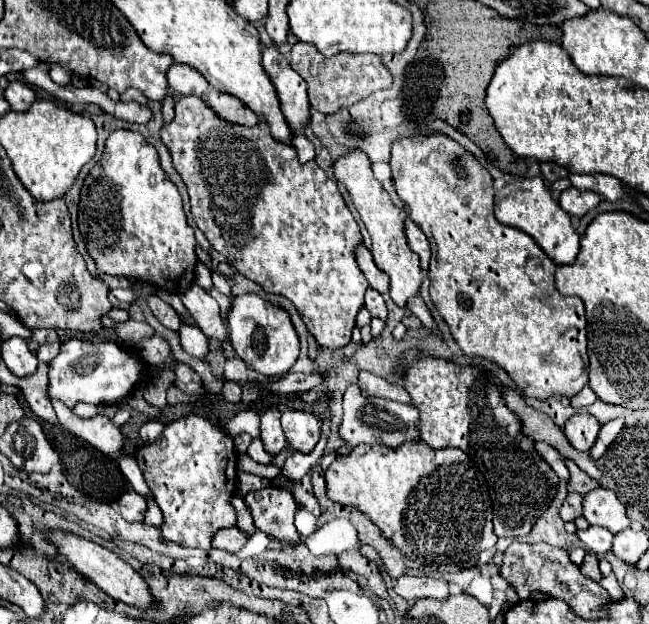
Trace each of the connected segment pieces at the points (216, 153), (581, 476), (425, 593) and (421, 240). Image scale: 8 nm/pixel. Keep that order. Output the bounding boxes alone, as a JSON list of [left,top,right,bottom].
[[160,97,368,351],[566,459,598,493],[394,575,448,601],[404,217,430,271]]

